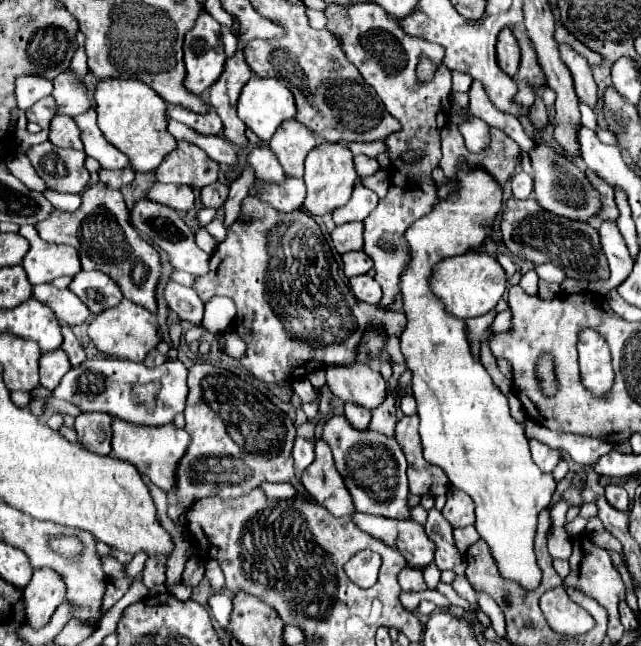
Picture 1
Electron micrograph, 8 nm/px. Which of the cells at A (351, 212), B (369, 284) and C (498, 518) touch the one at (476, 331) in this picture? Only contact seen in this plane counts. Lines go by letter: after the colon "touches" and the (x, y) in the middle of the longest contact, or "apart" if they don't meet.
A: apart
B: apart
C: touches (471, 350)

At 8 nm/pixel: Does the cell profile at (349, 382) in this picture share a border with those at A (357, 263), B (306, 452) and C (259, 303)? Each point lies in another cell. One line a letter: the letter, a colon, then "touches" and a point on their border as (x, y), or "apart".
A: apart
B: apart
C: touches (341, 364)

